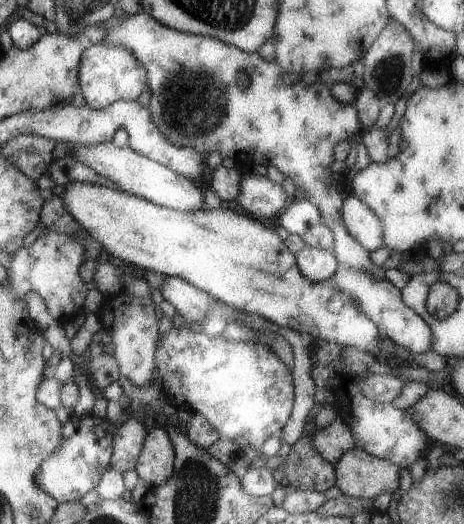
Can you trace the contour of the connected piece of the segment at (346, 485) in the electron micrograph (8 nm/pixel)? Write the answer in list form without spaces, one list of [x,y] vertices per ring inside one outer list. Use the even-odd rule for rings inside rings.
[[[353,446],[332,463],[334,486],[341,494],[352,498],[375,499],[387,492],[396,494],[400,467]]]

